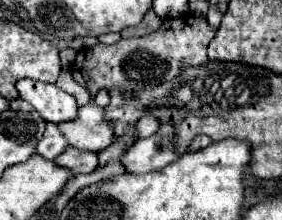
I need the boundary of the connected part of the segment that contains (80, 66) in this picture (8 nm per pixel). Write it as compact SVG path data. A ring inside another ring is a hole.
M175 18L163 20L163 26L143 38L119 40L117 44L97 44L93 48L85 48L77 54L75 66L71 66L75 82L85 86L91 96L99 90L107 90L111 102L107 106L107 116L115 124L115 136L127 128L127 124L135 124L141 116L153 112L151 106L145 106L141 100L131 100L129 94L155 88L171 82L179 72L187 66L203 66L207 62L207 46L213 40L215 30L207 24L207 20L195 18Z

